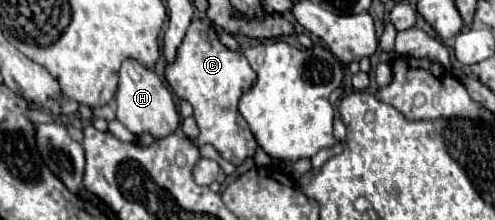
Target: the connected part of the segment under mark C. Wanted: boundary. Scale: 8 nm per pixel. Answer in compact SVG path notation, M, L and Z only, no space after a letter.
M202 19L192 21L182 45L178 47L176 63L166 67L166 81L180 99L186 99L194 107L194 119L200 127L198 145L214 145L220 157L236 167L246 157L254 155L256 139L248 129L248 123L240 119L238 99L254 85L256 73L242 51L228 49L220 41L218 31L210 23Z

